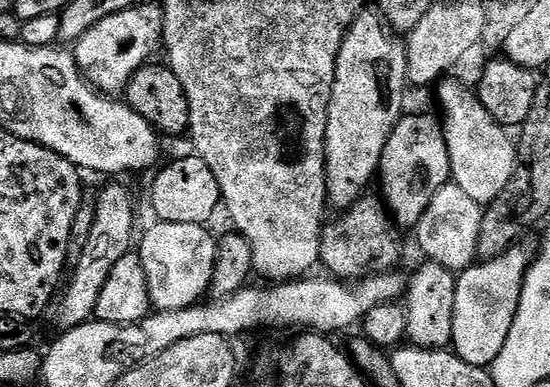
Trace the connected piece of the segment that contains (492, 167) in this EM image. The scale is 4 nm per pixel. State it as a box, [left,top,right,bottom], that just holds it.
[435,78,517,205]

